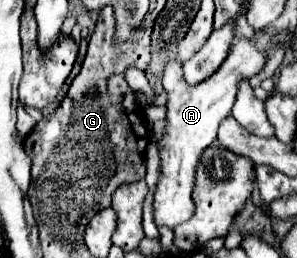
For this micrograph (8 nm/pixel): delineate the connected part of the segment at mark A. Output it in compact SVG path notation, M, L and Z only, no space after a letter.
M240 38L234 42L232 52L224 60L224 64L206 80L195 86L188 86L182 78L182 62L170 60L162 74L162 86L168 92L168 114L166 114L166 132L160 144L162 158L162 174L154 194L154 222L158 226L166 224L170 228L190 220L194 212L192 202L192 186L194 186L194 168L202 152L216 140L218 126L224 118L230 116L230 108L234 104L234 92L238 88L240 78L252 78L264 66L266 56L252 46L252 38Z

